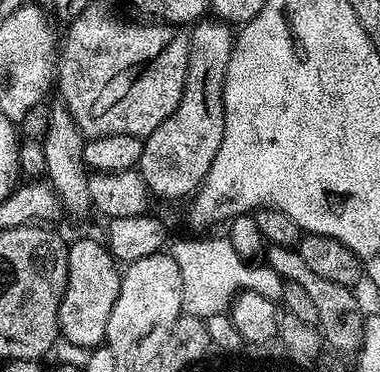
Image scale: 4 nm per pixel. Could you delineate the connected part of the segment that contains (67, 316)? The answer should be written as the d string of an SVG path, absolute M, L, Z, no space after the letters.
M78 240L67 247L68 278L64 298L60 302L58 330L68 342L93 350L105 341L108 316L116 304L123 273L105 243Z

